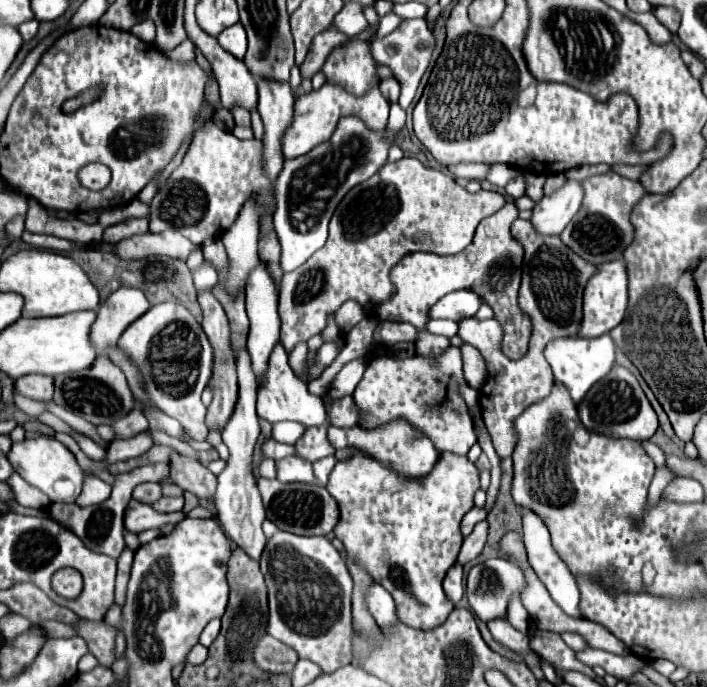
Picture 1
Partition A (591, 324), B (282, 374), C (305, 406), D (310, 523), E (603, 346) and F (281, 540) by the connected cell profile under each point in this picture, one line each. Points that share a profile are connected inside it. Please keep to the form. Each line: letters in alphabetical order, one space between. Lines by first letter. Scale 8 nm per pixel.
A
B C
D
E
F

